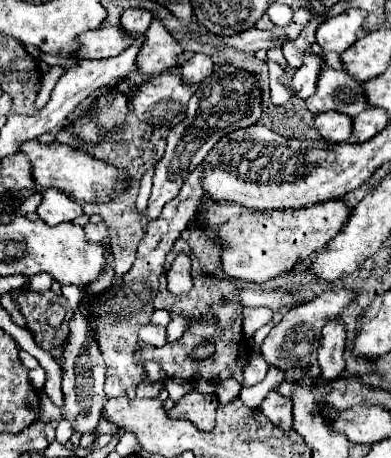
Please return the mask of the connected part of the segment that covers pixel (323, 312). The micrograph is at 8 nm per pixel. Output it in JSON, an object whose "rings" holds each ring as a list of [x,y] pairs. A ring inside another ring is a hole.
{"rings":[[[333,287],[325,293],[321,293],[319,297],[293,307],[291,311],[285,313],[285,317],[281,319],[281,323],[277,323],[269,337],[263,341],[261,345],[261,355],[269,365],[279,367],[285,373],[285,379],[289,383],[295,383],[297,377],[315,377],[319,375],[319,363],[317,363],[317,349],[319,349],[319,339],[321,339],[321,329],[327,321],[331,319],[339,319],[345,309],[349,307],[349,303],[357,297],[357,293],[353,289],[347,287]]]}

